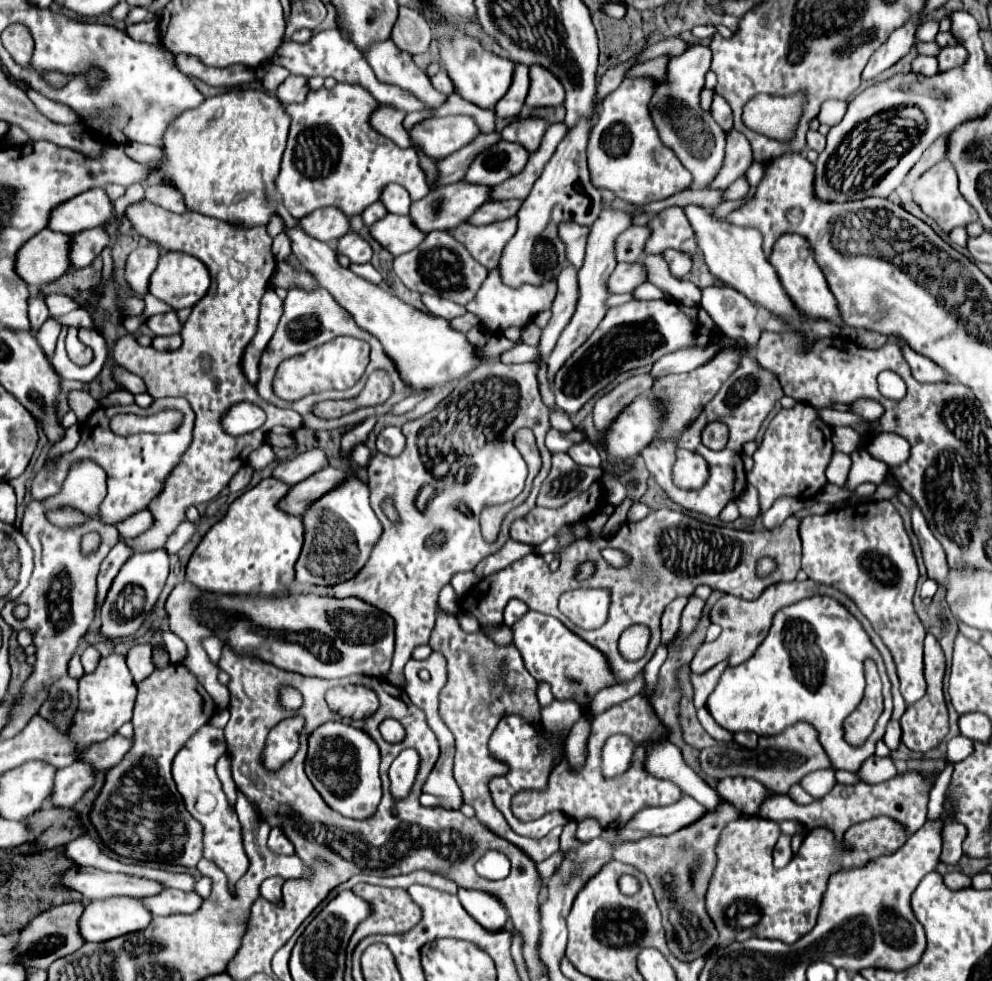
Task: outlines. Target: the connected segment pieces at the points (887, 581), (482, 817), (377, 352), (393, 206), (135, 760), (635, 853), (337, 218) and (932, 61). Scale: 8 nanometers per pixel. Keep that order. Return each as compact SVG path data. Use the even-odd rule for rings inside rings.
M890 500L862 502L830 510L822 516L806 516L800 524L800 538L802 570L810 580L838 588L860 608L894 656L906 704L920 700L926 692L922 674L926 630L912 604L918 564L902 516L894 504Z
M438 612L438 620L434 626L434 632L430 636L432 650L438 650L448 660L448 682L440 692L440 718L450 728L450 732L456 738L456 758L454 758L454 778L464 794L464 802L470 804L476 810L476 818L486 824L490 830L494 830L498 836L506 838L508 842L522 848L534 862L542 862L550 858L556 850L559 850L559 839L562 827L556 827L546 834L544 838L524 838L516 834L508 824L502 812L492 806L492 796L488 790L488 782L496 776L506 776L508 766L494 760L488 754L488 738L492 730L498 726L502 716L506 714L518 714L534 728L542 728L540 722L540 702L536 698L538 682L526 672L522 656L518 648L512 644L508 646L496 646L488 636L484 634L468 634L460 628L458 620L454 616L448 616L444 612ZM498 658L502 658L502 666L508 670L510 680L504 684L498 676L486 674L488 666L494 664Z
M292 288L292 290L288 290L288 296L284 298L284 314L282 314L282 318L280 318L280 324L278 324L278 328L276 328L276 332L274 332L274 336L272 336L268 348L266 348L264 354L262 354L260 380L258 380L256 388L258 388L258 394L260 394L264 400L268 400L268 402L274 400L274 404L280 406L280 408L292 408L292 410L296 410L296 412L304 418L304 426L306 426L306 428L314 428L314 430L334 430L334 428L358 424L358 422L366 420L368 416L382 416L382 414L388 414L390 408L392 408L396 402L400 402L400 400L404 400L406 396L410 396L410 390L402 384L402 380L400 380L400 376L398 376L398 372L396 372L392 360L390 360L388 356L384 356L384 350L382 350L380 342L378 342L370 332L366 332L366 330L362 330L360 326L356 326L352 314L350 314L348 310L344 310L344 308L334 300L334 296L330 296L330 292L326 292L324 288L318 288L318 290ZM336 336L352 336L352 338L366 340L366 342L370 344L370 348L372 348L372 354L370 354L370 368L366 370L366 374L362 376L362 380L360 380L354 388L344 390L344 392L330 390L330 392L310 394L310 396L304 396L302 400L296 400L296 402L288 402L288 400L278 398L278 396L274 394L274 388L272 388L272 382L274 382L278 364L280 364L284 358L290 358L290 356L296 356L296 354L306 352L306 350L310 350L310 348L316 348L316 342L326 342L326 340L336 338ZM374 370L384 370L384 372L390 376L390 380L392 380L392 396L390 396L384 404L370 406L370 408L360 408L360 410L354 410L354 412L350 412L350 414L346 414L346 416L340 416L340 418L334 418L334 420L324 420L324 418L320 418L320 416L314 414L314 406L320 404L320 402L324 402L324 400L338 400L338 398L354 398L354 396L358 396L358 392L364 388L368 376L370 376Z
M390 184L386 186L386 192L382 192L384 206L388 208L390 214L410 214L410 194L400 186L400 184Z
M172 664L166 670L154 670L150 680L138 684L138 698L132 716L136 738L134 748L108 772L106 784L90 814L92 824L96 826L104 844L124 858L196 866L202 856L202 830L184 808L170 774L176 752L196 732L198 726L212 718L216 710L216 706L204 706L203 698L196 689L198 685L198 680L180 664ZM142 812L146 812L146 816ZM122 816L144 818L144 824L148 822L146 828L150 830L148 840L128 840L128 836L124 836L124 828L128 828L128 824Z
M724 802L716 812L708 812L704 820L698 820L698 824L690 824L690 828L684 828L682 832L674 832L670 836L646 836L642 840L635 842L621 842L617 840L615 830L616 824L610 824L608 828L601 833L601 837L609 840L614 845L612 856L614 860L626 862L642 870L654 890L654 896L658 900L658 906L662 910L662 922L666 928L668 936L668 948L672 954L684 962L696 960L700 956L708 956L716 942L718 942L718 930L714 920L710 918L706 910L706 890L712 878L712 872L716 868L716 846L720 842L720 832L724 830L722 826L730 820L736 820L740 812L730 806L730 803ZM692 856L704 856L704 864L700 872L690 878L688 872L688 862ZM690 932L696 936L696 942L688 942ZM696 948L696 950L694 950Z
M320 208L298 220L300 228L322 242L340 240L350 232L350 218L340 208Z
M918 56L912 62L912 70L918 72L918 74L924 74L924 76L934 76L934 74L940 72L938 60L934 56Z

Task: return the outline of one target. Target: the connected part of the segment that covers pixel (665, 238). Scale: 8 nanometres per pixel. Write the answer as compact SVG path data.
M672 206L672 208L662 210L660 214L656 214L648 222L648 226L652 228L650 248L654 254L660 254L662 250L674 248L674 250L690 254L694 264L700 260L694 230L692 230L690 222L686 220L686 214L682 212L682 208Z

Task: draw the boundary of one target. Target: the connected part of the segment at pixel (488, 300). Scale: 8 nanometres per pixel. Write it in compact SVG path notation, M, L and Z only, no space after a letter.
M498 270L490 272L488 278L484 280L482 288L478 290L478 296L466 306L468 312L476 314L482 318L484 326L494 332L494 334L500 334L504 332L506 328L510 326L518 326L518 328L524 328L528 322L534 320L534 316L542 310L548 310L552 300L556 296L556 280L552 280L550 284L544 284L542 288L534 288L534 286L522 286L522 288L510 288L506 284L502 284L500 276L498 276Z

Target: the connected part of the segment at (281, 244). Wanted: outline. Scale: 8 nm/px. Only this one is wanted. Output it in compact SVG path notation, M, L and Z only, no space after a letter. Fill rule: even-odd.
M280 232L276 238L274 238L274 256L278 260L282 260L284 256L288 256L292 252L292 240L288 238L286 232Z

